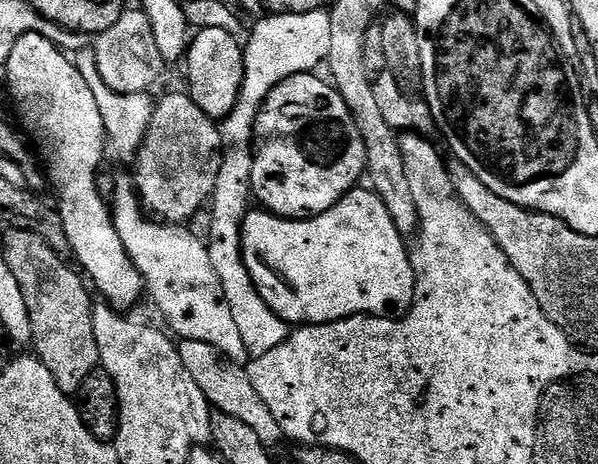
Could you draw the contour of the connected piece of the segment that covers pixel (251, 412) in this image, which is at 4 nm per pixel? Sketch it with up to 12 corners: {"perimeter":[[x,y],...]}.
{"perimeter":[[181,339],[182,366],[216,412],[282,440],[248,373],[205,342]]}

